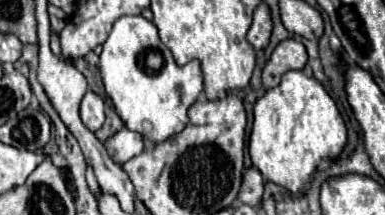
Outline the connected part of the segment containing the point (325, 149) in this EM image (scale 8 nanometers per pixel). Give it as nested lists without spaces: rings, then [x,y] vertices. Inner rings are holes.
[[[287,71],[281,83],[273,89],[267,89],[267,93],[255,103],[255,121],[249,137],[251,161],[261,171],[263,179],[285,187],[293,195],[305,189],[309,177],[323,159],[333,159],[341,153],[345,141],[347,141],[347,129],[335,101],[329,97],[329,93],[317,79],[307,77],[303,71]]]

